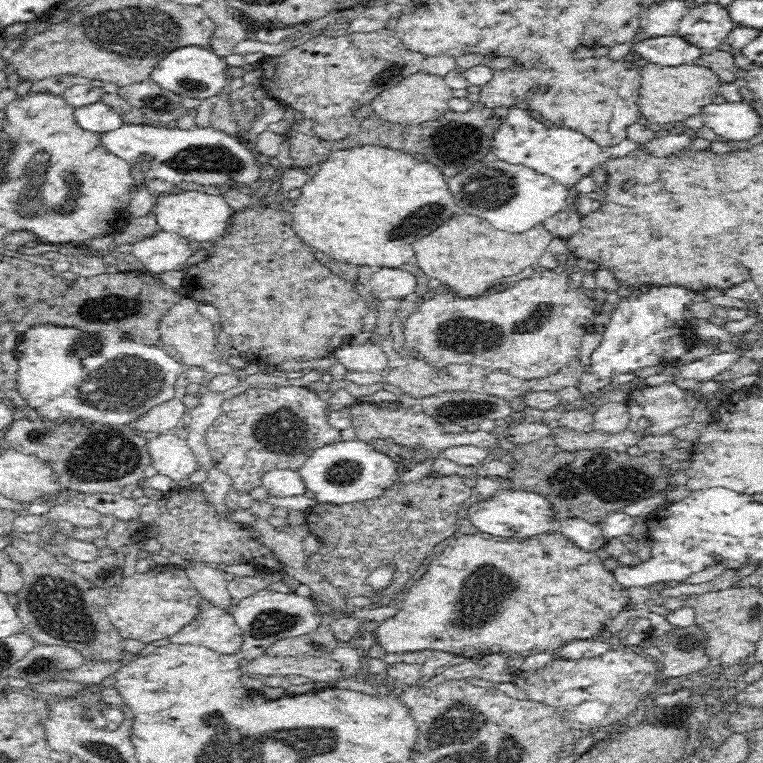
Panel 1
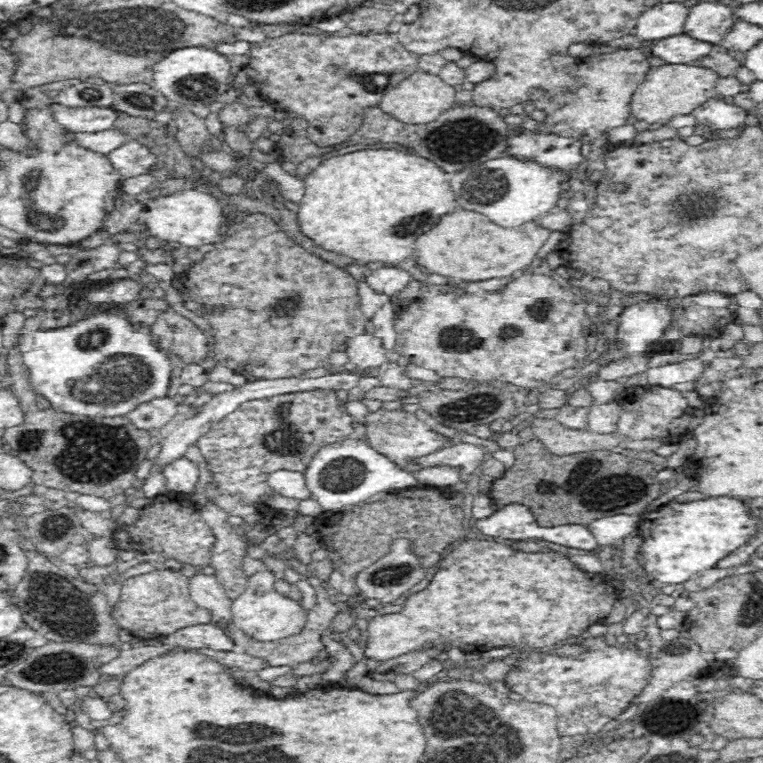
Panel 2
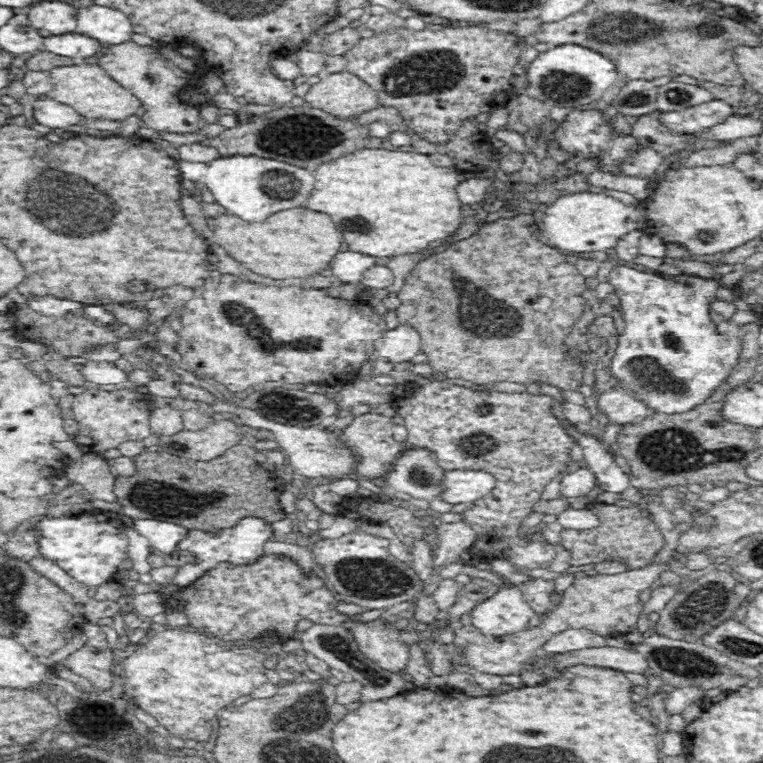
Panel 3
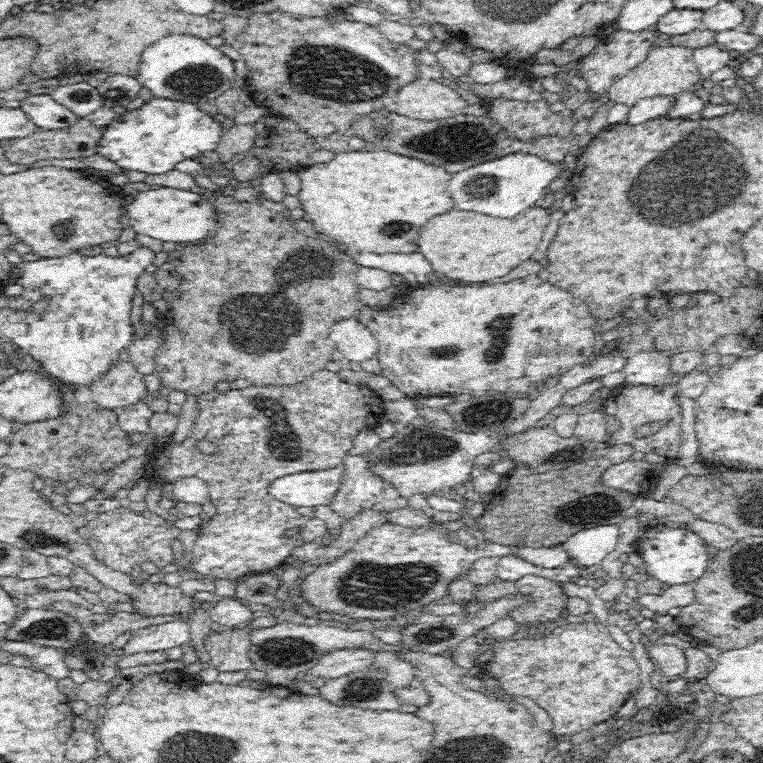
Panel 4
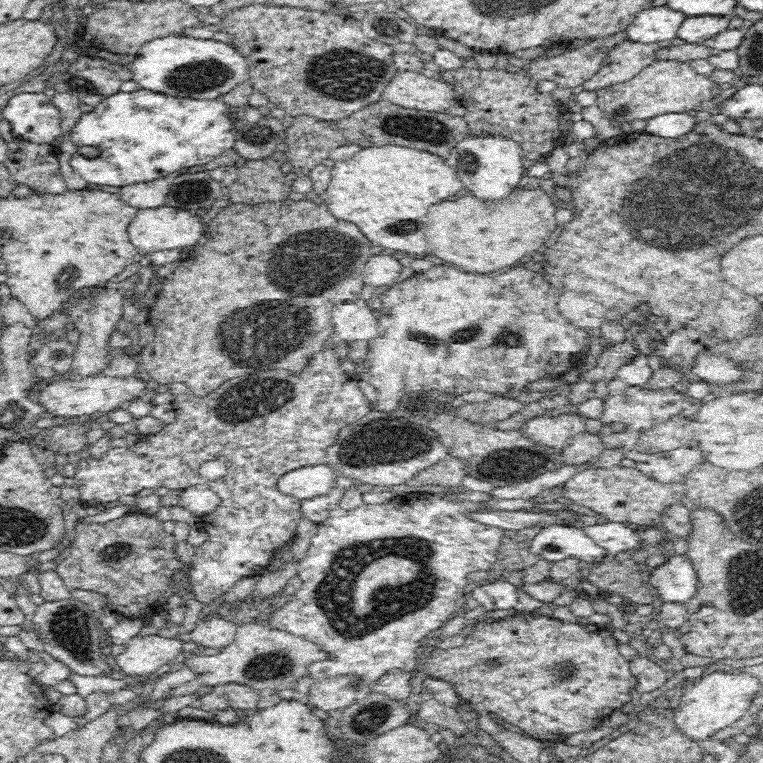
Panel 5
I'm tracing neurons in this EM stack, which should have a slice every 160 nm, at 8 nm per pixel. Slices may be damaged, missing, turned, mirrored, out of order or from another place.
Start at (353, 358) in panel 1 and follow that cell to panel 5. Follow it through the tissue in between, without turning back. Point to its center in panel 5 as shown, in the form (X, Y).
(352, 322)

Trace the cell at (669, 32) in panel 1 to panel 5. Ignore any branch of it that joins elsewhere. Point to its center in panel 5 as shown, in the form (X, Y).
(655, 25)

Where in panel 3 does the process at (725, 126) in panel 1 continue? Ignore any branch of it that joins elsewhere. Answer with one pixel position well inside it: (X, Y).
(49, 114)

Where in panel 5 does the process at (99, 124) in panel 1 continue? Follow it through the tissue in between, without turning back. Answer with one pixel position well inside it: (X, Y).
(36, 118)

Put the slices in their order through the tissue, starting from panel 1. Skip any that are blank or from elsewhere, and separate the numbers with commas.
1, 2, 3, 4, 5

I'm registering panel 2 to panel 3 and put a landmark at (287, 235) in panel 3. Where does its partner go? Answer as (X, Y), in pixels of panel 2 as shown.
(475, 235)

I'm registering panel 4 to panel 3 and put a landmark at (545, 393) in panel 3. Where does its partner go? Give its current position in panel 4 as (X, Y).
(215, 388)

